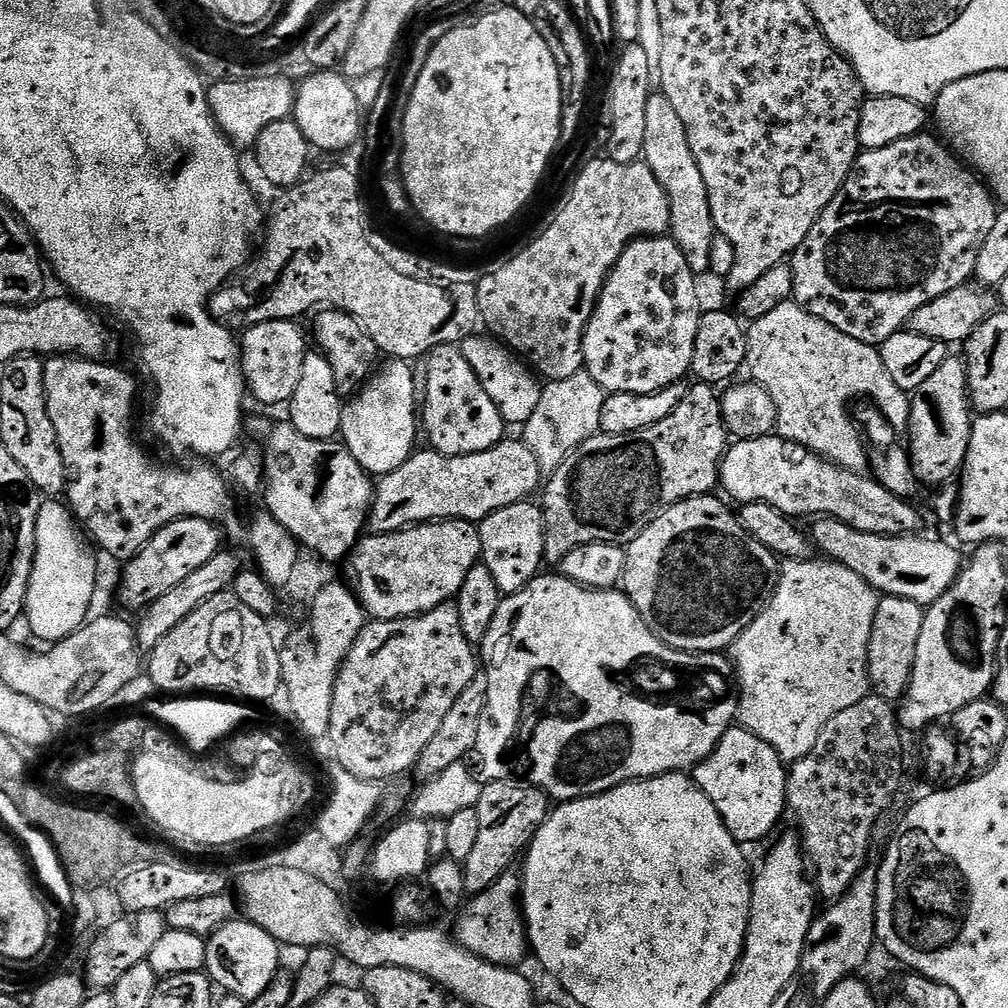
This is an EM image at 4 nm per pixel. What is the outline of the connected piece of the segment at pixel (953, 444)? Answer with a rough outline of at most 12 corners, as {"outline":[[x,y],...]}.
{"outline":[[948,359],[911,393],[906,451],[921,485],[959,477],[974,409]]}

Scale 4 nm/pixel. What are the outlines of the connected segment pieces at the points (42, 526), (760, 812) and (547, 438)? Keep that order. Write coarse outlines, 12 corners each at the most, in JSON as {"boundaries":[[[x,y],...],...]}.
{"boundaries":[[[71,508],[38,510],[28,628],[55,642],[89,619],[96,556]],[[733,726],[690,775],[741,846],[786,816],[788,768]],[[587,369],[547,381],[522,439],[541,477],[599,433]]]}

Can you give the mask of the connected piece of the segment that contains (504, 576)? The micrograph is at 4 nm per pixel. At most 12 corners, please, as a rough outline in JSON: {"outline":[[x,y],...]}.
{"outline":[[520,500],[479,521],[480,559],[511,594],[541,575],[544,510]]}

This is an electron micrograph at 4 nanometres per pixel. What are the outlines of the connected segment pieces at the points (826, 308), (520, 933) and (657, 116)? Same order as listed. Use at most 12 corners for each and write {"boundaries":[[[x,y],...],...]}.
{"boundaries":[[[943,139],[861,151],[792,300],[873,346],[973,279],[998,204]],[[522,876],[475,893],[454,939],[503,968],[530,952]],[[670,98],[646,102],[643,163],[670,202],[670,238],[698,278],[718,234]]]}

